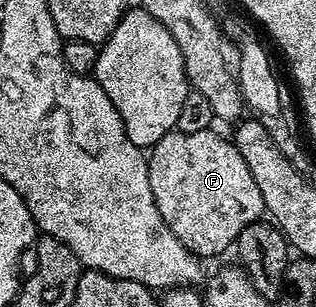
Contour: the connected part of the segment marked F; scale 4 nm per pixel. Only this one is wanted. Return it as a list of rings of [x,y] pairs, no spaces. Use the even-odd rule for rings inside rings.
[[[217,130],[199,134],[169,132],[153,145],[147,159],[151,194],[155,194],[155,206],[159,206],[163,222],[198,258],[221,256],[228,248],[230,251],[241,231],[266,215],[263,194],[255,186],[243,154],[239,154],[232,139],[224,140]]]

